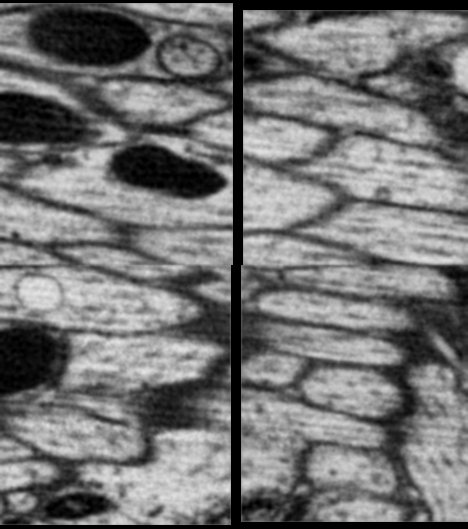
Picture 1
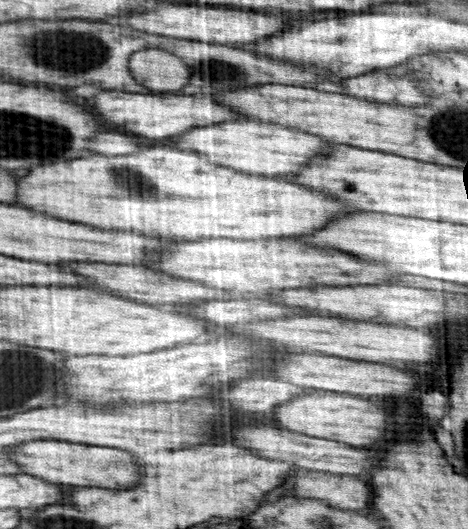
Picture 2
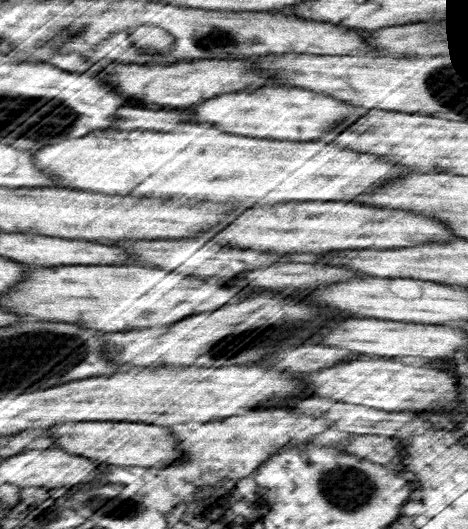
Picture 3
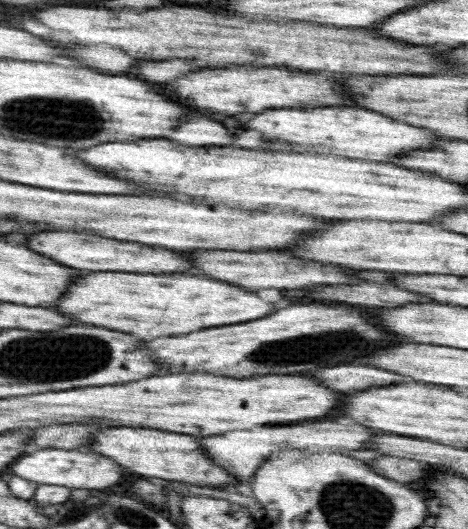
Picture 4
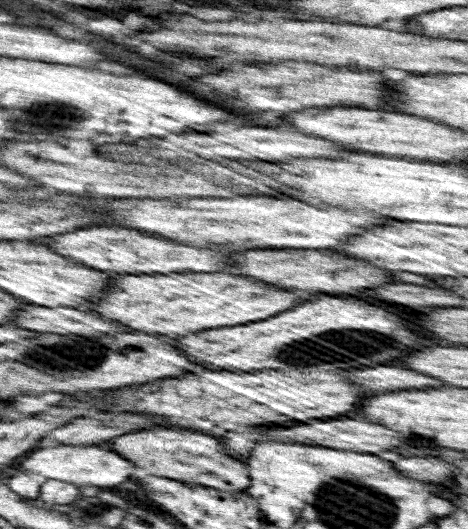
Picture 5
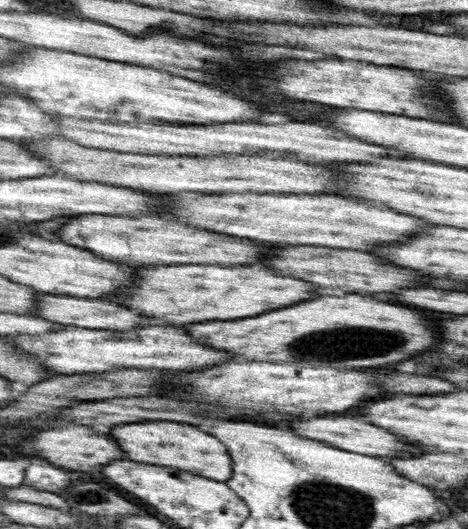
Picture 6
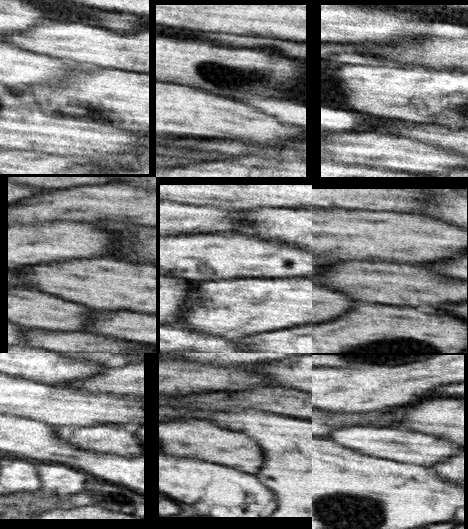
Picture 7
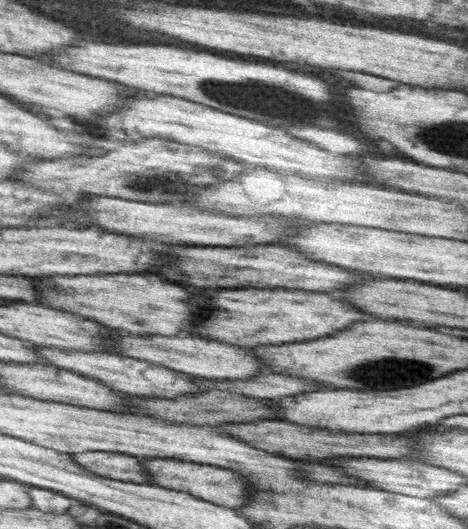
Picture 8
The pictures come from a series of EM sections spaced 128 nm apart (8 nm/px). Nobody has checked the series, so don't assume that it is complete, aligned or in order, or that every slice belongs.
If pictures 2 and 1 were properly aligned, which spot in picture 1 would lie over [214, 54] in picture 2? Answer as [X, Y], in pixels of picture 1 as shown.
[252, 46]

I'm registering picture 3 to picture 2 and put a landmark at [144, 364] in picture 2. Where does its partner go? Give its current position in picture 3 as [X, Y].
[157, 338]

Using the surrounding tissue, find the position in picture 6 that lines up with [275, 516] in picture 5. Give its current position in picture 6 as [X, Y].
[253, 511]

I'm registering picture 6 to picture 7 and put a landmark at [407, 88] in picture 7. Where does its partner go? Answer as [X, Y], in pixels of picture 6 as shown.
[394, 83]

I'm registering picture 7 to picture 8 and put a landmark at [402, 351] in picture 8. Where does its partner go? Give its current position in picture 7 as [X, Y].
[422, 332]

